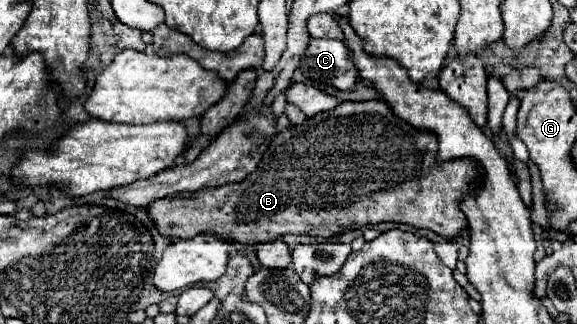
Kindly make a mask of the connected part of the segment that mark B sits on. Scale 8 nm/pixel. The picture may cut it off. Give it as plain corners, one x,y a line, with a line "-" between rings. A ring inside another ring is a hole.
341,102
329,112
321,112
307,118
303,124
277,132
255,172
251,172
243,182
213,190
197,190
193,194
175,194
149,202
145,210
157,232
165,238
193,238
201,232
209,232
239,244
263,244
285,234
329,238
363,226
395,222
427,228
447,240
453,240
467,226
467,218
461,212
459,202
469,194
471,182
479,176
477,172
475,162
469,158
437,164
435,134
411,128
407,122
397,118
385,102

